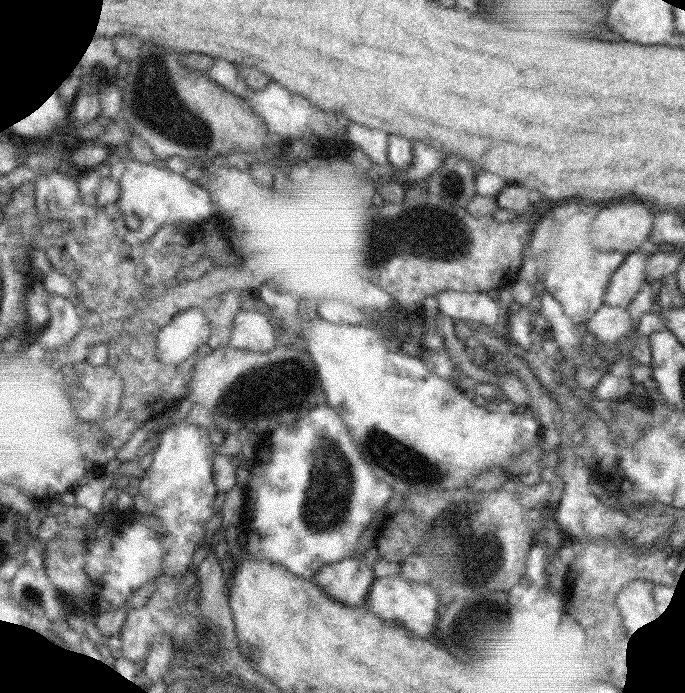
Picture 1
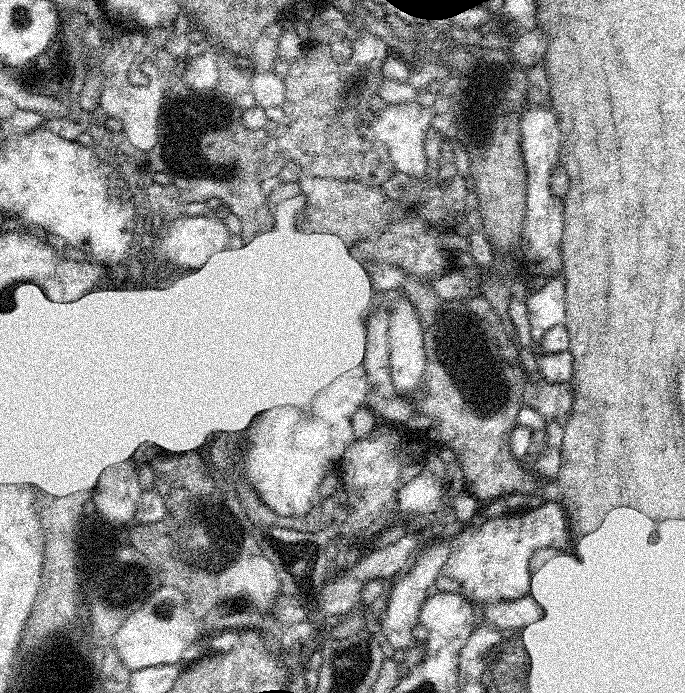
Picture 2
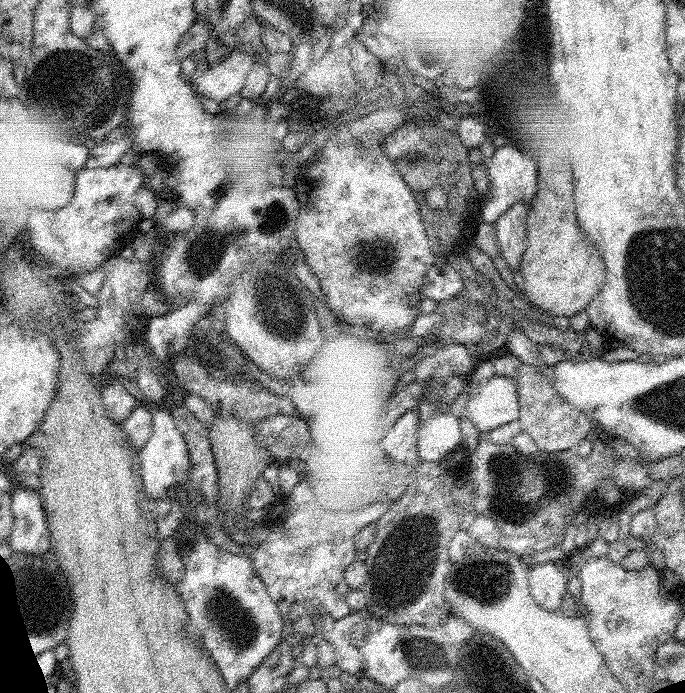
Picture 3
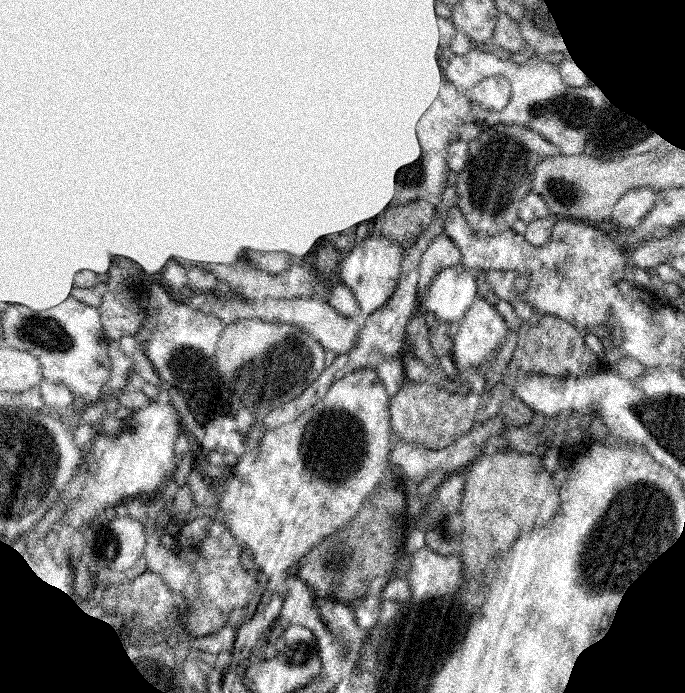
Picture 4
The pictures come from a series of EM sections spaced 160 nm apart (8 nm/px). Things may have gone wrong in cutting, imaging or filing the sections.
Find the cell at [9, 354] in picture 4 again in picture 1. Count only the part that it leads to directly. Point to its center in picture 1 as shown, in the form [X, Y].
[620, 226]

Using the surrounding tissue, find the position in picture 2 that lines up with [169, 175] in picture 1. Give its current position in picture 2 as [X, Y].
[428, 127]

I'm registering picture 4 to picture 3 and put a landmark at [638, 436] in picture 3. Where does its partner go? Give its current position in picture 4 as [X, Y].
[648, 374]

